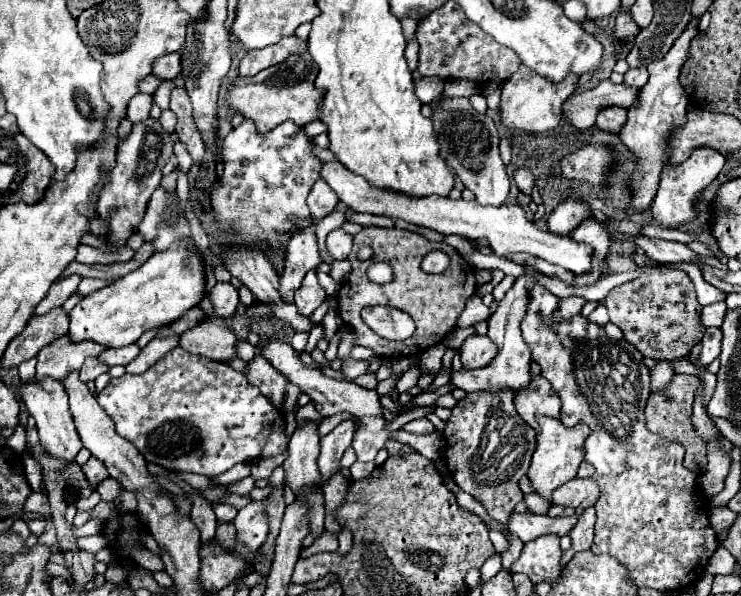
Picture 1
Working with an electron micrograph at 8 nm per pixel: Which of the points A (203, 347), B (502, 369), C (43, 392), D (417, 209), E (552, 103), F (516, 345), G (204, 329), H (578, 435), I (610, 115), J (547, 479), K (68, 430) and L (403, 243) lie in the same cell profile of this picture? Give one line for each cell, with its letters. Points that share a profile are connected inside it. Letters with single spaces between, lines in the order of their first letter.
A G
B F
C K
D
E
H J
I
L

